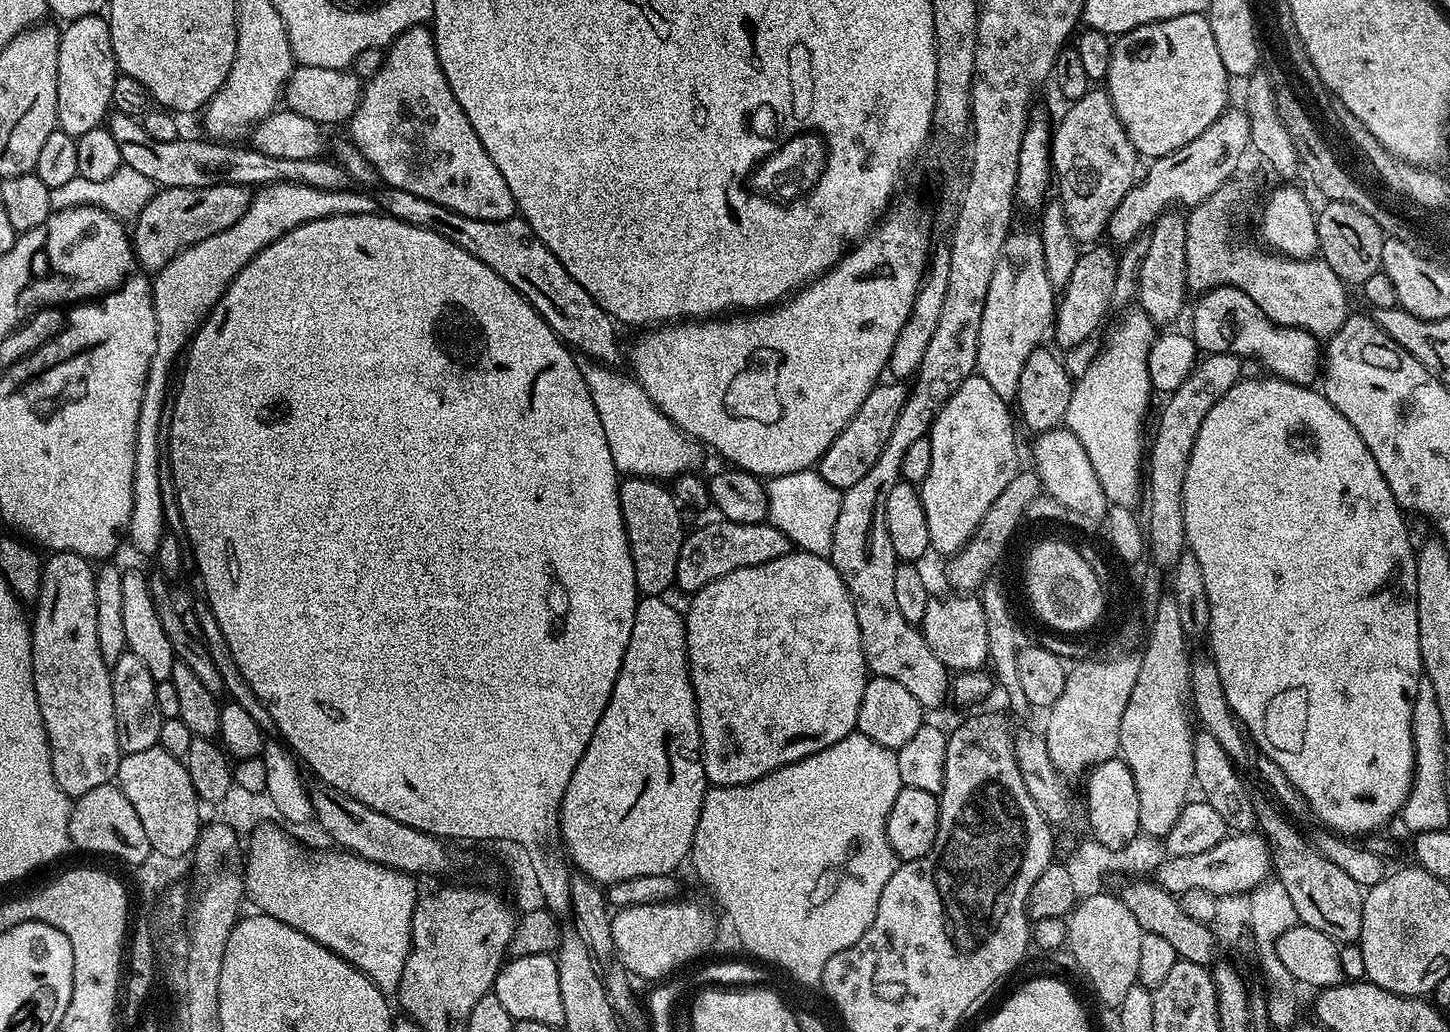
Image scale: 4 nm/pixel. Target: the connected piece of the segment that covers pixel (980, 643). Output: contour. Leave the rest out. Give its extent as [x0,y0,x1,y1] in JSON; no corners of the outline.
[919,595,989,674]

